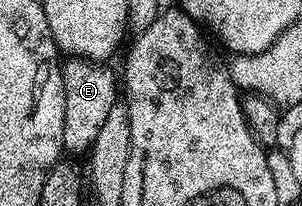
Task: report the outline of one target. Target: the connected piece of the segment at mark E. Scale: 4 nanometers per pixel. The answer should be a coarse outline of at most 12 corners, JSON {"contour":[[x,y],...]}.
{"contour":[[106,63],[62,65],[67,154],[94,146],[120,81]]}

